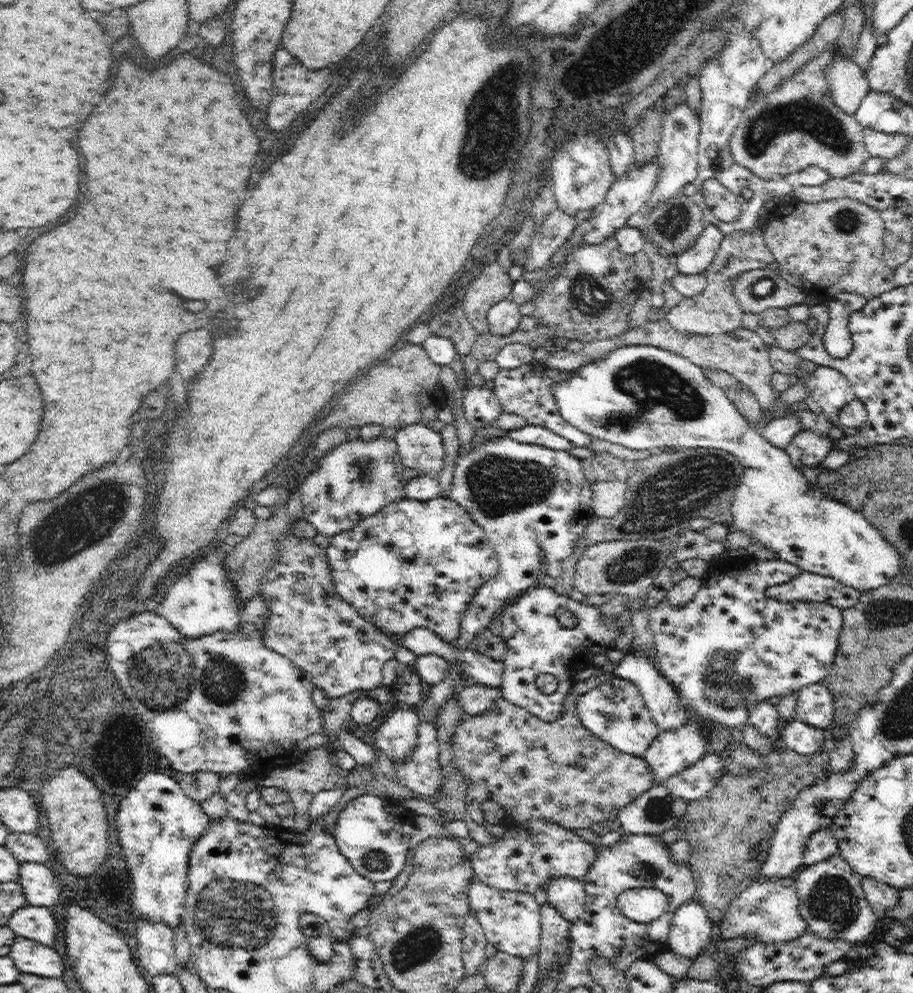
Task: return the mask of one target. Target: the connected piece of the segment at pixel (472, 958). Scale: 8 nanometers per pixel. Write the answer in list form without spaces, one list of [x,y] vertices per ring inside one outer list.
[[[470,911],[470,914],[466,916],[462,936],[462,960],[465,977],[478,974],[478,966],[483,966],[486,959],[484,953],[488,943],[486,933],[484,933],[478,918]]]

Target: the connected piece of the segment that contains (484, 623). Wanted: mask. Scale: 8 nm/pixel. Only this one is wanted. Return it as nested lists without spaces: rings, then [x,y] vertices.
[[[504,435],[499,440],[486,440],[486,442],[480,442],[476,448],[472,448],[469,452],[460,455],[457,460],[455,460],[455,463],[455,472],[450,486],[450,499],[460,504],[460,506],[470,514],[470,517],[474,519],[474,522],[478,523],[478,525],[484,529],[487,540],[491,543],[499,564],[498,572],[486,582],[486,584],[483,584],[478,589],[478,592],[474,595],[473,601],[468,605],[464,618],[461,620],[460,634],[453,643],[453,646],[456,647],[456,649],[466,649],[470,646],[474,646],[477,634],[489,627],[498,608],[504,606],[509,600],[515,600],[526,589],[538,585],[545,574],[552,576],[552,578],[558,578],[561,575],[564,562],[574,552],[578,539],[584,534],[586,526],[595,518],[595,515],[591,510],[591,482],[584,477],[580,459],[570,454],[569,451],[552,450],[541,445],[521,444],[507,435]]]

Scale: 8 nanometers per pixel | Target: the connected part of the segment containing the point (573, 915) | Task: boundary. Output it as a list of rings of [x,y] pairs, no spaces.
[[[556,878],[548,884],[547,893],[547,903],[554,906],[571,924],[585,910],[585,887],[582,879]]]

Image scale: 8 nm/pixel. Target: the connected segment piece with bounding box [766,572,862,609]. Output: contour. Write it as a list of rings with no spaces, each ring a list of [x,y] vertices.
[[[801,572],[790,582],[768,588],[767,595],[779,601],[826,602],[838,608],[852,608],[861,593],[840,581],[811,572]]]

